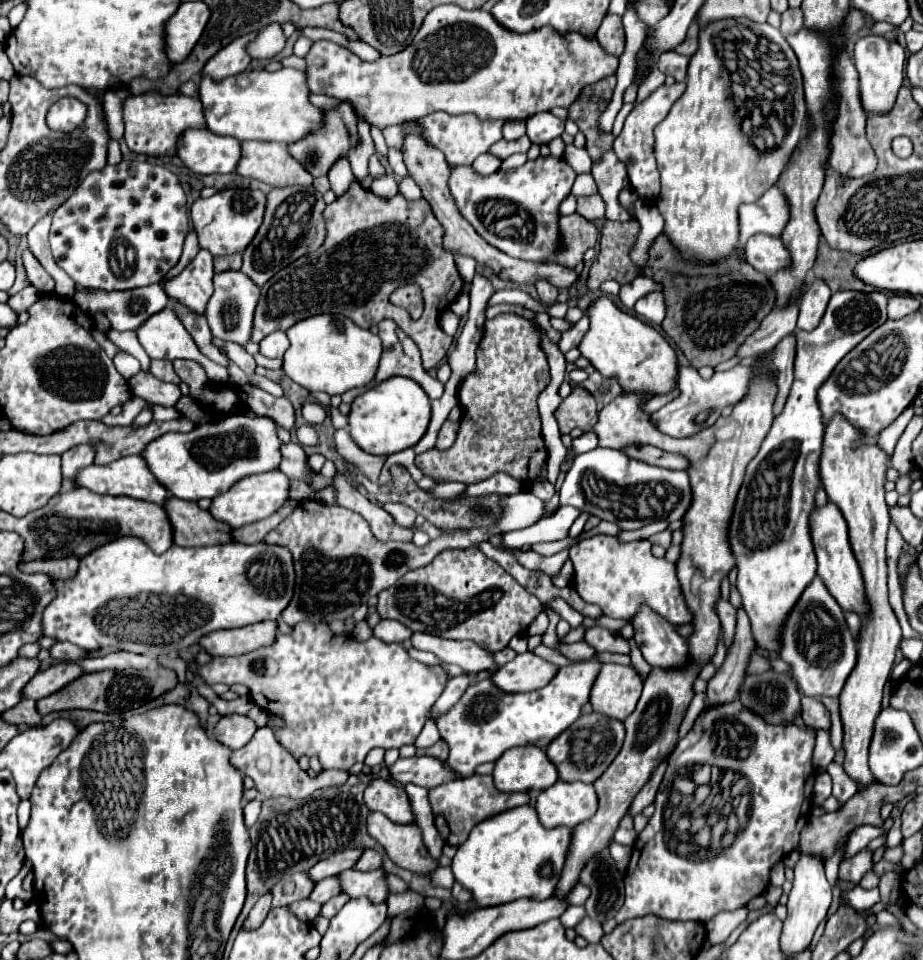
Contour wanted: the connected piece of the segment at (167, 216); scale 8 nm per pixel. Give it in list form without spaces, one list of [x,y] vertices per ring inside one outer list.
[[[123,160],[117,166],[107,164],[103,170],[91,172],[83,180],[83,184],[73,192],[69,202],[61,204],[55,210],[49,242],[57,266],[61,266],[75,280],[77,286],[113,292],[133,290],[161,282],[163,276],[179,262],[187,232],[187,196],[177,176],[163,166]]]

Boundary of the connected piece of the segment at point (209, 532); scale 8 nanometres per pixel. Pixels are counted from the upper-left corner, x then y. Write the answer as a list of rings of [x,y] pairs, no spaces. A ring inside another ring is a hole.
[[[169,496],[169,502],[163,502],[169,522],[173,522],[173,542],[177,546],[209,546],[233,542],[229,536],[229,526],[211,518],[207,510],[201,510],[197,502],[185,502],[175,496]]]

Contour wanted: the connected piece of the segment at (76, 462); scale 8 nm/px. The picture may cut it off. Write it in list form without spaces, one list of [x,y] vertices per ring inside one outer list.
[[[75,446],[73,450],[67,450],[63,456],[63,478],[73,480],[77,470],[93,464],[95,454],[93,454],[93,446]]]

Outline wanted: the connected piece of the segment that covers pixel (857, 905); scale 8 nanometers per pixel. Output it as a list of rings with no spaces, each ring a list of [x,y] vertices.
[[[857,886],[855,890],[851,890],[847,894],[847,900],[855,910],[869,910],[871,906],[875,906],[879,902],[879,888],[863,890],[861,886]]]

